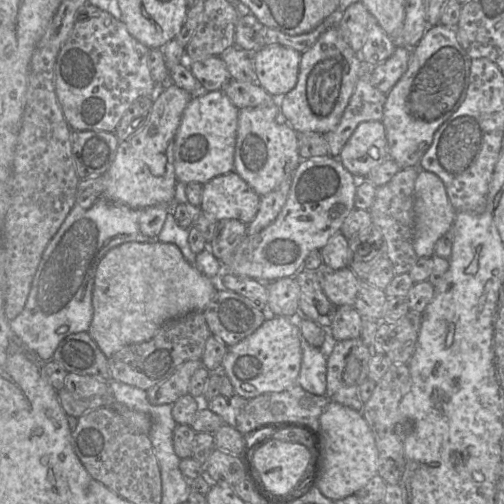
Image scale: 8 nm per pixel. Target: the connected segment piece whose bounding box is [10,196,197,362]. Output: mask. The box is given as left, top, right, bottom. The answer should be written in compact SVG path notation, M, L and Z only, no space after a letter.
M100 197L88 209L77 205L47 244L33 278L27 301L21 313L10 320L10 327L18 338L43 361L52 359L59 343L68 335L88 332L92 316L92 291L96 267L110 249L125 242L173 243L184 257L195 265L196 255L190 248L189 230L179 226L169 211L157 237L148 237L139 229L143 209Z

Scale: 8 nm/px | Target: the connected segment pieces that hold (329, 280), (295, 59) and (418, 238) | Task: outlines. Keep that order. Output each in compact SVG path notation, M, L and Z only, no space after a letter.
M349 268L321 270L321 285L325 295L337 307L354 307L361 280Z
M272 44L257 49L252 54L256 82L270 95L285 95L298 79L301 53Z
M420 169L414 187L415 227L413 248L419 258L430 258L435 255L437 241L451 232L456 211L452 207L442 180L433 172Z

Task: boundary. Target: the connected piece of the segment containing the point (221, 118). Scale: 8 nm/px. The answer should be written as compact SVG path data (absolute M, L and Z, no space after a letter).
M222 91L203 92L193 95L183 111L174 139L174 170L177 182L205 184L214 177L234 171L234 153L239 109Z

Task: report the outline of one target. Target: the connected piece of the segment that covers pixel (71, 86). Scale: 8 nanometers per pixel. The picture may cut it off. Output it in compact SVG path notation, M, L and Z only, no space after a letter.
M85 3L75 15L74 27L62 45L55 62L55 91L64 117L72 130L114 132L129 106L141 96L155 96L159 90L150 74L150 48L135 39L121 19Z

